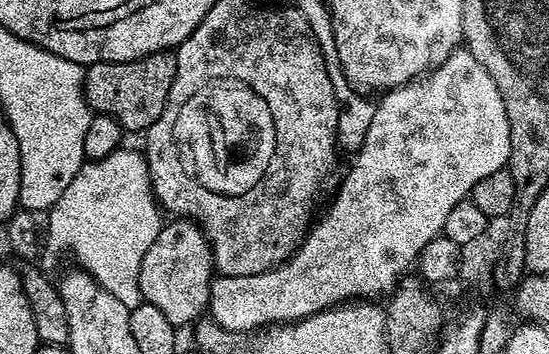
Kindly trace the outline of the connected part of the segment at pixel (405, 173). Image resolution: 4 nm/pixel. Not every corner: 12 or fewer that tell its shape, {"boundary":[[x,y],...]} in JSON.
{"boundary":[[465,49],[377,100],[330,212],[282,266],[215,274],[254,333],[393,292],[509,164]]}

